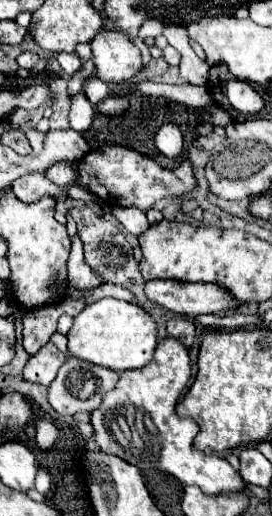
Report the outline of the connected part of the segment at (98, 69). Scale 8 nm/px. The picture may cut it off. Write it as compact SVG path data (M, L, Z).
M103 31L91 41L95 75L103 83L117 81L127 83L143 69L139 49L129 41L125 33Z

